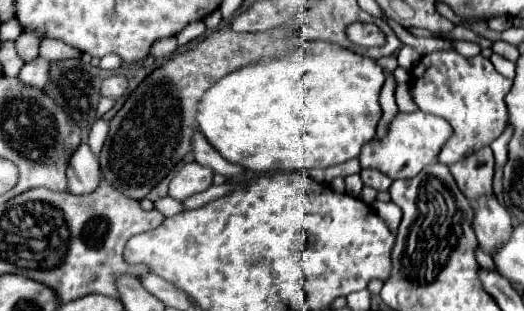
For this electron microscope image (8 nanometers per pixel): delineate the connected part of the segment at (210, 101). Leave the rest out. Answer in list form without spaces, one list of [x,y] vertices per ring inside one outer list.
[[[309,40],[309,42],[303,44],[303,48],[291,50],[287,56],[263,58],[259,62],[253,62],[253,64],[247,64],[247,66],[239,68],[237,72],[231,72],[231,74],[223,76],[201,98],[201,104],[199,104],[199,110],[197,110],[197,122],[199,122],[199,130],[221,152],[221,156],[225,156],[229,162],[245,166],[247,170],[253,170],[253,172],[281,172],[281,170],[291,172],[291,170],[327,168],[327,166],[341,164],[341,162],[347,162],[351,158],[357,158],[363,144],[367,144],[375,136],[375,128],[377,128],[377,124],[383,116],[383,110],[381,110],[381,104],[379,104],[379,94],[381,94],[383,82],[385,82],[385,74],[383,74],[383,68],[377,64],[377,60],[361,56],[361,54],[349,50],[349,48],[339,46],[339,44],[331,44],[331,42],[323,42],[323,40]]]

